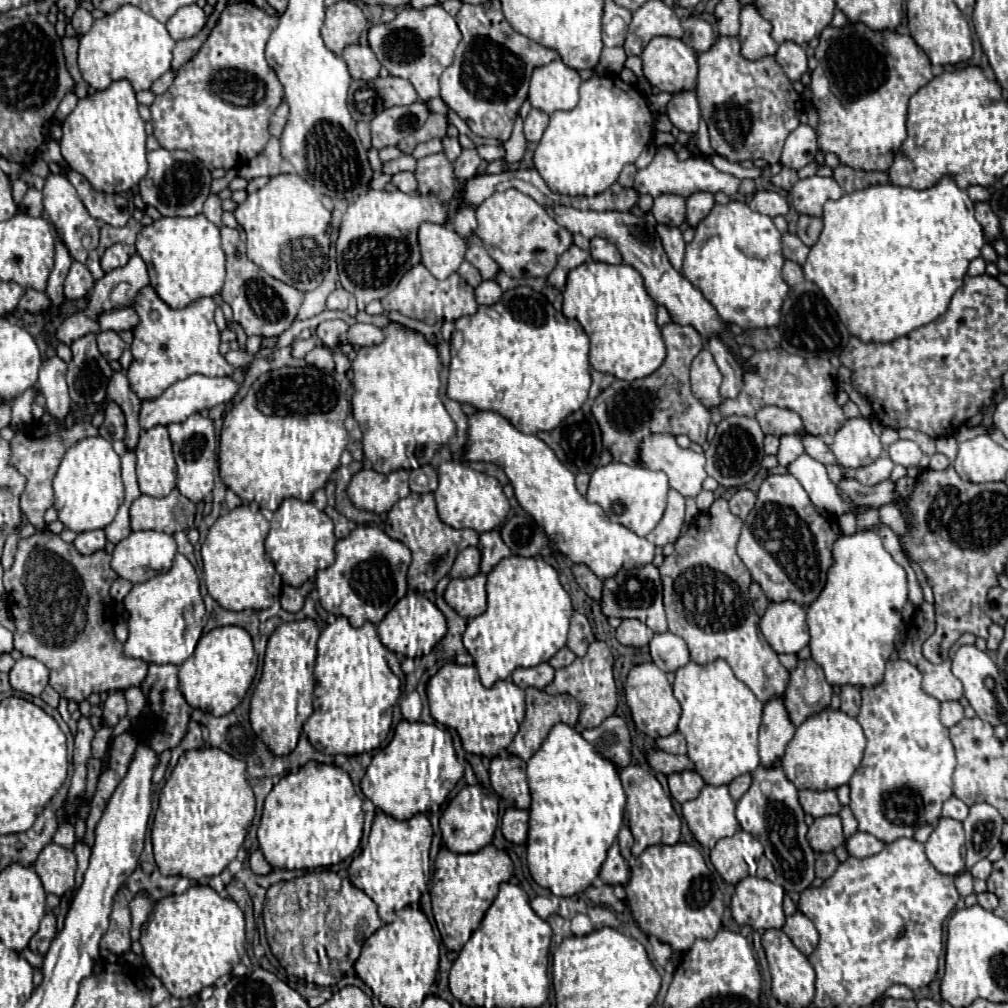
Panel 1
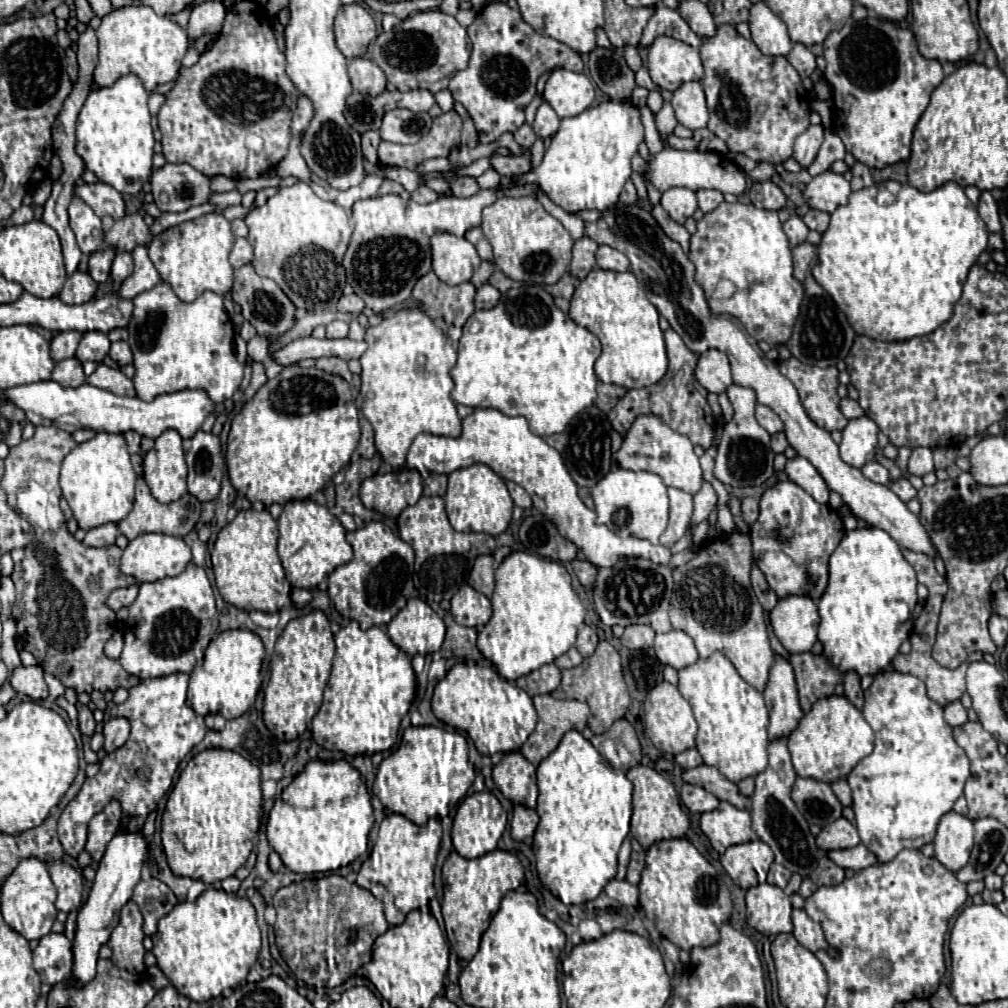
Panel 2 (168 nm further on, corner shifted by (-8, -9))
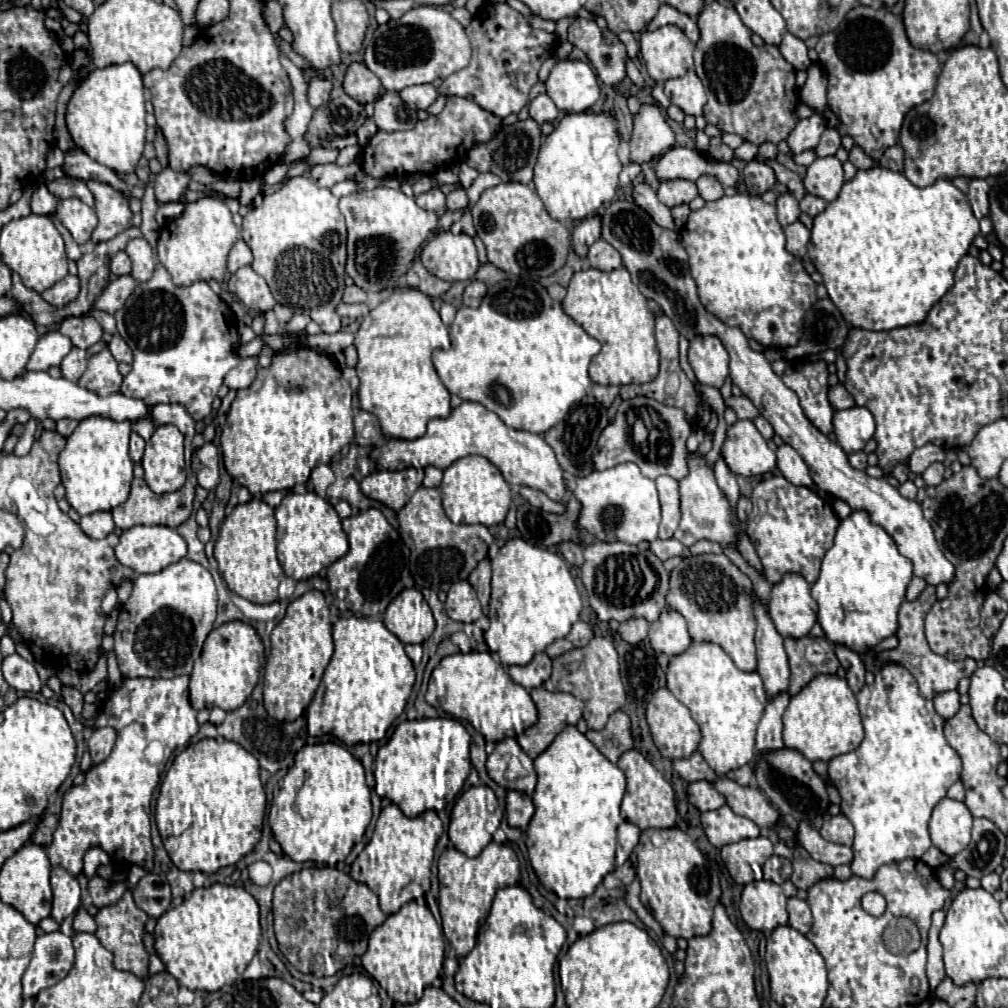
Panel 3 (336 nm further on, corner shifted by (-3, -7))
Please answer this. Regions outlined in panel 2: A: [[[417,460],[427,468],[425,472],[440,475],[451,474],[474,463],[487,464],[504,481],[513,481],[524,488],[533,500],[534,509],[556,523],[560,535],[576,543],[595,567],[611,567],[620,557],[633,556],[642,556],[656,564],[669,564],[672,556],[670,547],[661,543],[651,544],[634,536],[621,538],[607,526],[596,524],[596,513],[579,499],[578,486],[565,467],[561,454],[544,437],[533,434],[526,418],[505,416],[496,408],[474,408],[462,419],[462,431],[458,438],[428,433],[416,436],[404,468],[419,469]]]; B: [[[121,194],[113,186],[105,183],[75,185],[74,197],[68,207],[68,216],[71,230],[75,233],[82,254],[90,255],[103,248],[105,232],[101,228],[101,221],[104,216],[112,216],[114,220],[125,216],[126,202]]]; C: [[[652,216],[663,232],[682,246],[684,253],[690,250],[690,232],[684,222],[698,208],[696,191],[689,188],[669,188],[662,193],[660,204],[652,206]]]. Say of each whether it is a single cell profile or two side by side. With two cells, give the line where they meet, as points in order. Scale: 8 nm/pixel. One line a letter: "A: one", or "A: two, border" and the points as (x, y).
A: one
B: two, border (74, 196), (80, 197), (101, 218)
C: two, border (660, 203), (672, 219), (683, 225)

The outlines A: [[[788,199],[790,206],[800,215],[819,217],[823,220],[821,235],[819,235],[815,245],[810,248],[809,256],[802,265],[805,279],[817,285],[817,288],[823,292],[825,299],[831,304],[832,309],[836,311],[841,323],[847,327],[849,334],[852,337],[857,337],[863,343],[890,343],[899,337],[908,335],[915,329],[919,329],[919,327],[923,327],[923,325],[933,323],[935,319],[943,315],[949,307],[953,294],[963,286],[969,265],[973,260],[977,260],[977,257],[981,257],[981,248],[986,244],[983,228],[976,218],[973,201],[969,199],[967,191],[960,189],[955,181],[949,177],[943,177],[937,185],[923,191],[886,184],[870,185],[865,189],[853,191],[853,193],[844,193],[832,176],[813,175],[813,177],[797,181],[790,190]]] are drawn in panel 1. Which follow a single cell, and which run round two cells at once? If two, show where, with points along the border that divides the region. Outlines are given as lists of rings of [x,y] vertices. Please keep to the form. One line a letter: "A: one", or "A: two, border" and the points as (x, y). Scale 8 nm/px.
A: two, border (844, 194), (836, 199), (829, 199), (824, 204), (822, 217)

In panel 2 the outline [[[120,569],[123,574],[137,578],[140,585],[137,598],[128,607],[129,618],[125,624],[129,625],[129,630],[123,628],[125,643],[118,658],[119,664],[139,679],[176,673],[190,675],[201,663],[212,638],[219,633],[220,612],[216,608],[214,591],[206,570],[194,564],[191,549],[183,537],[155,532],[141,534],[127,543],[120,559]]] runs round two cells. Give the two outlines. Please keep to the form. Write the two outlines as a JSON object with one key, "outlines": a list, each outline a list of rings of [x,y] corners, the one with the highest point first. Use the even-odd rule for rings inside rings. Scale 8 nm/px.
{"outlines":[[[[150,532],[127,543],[120,559],[120,569],[123,574],[137,578],[139,583],[155,582],[160,578],[178,576],[190,562],[192,552],[183,537]]],[[[192,561],[178,576],[140,583],[138,596],[128,607],[129,618],[125,624],[129,625],[129,630],[123,628],[125,643],[118,661],[125,671],[139,679],[145,679],[176,673],[190,675],[190,672],[197,668],[203,659],[205,649],[219,633],[220,612],[216,608],[212,584],[205,571]]]]}

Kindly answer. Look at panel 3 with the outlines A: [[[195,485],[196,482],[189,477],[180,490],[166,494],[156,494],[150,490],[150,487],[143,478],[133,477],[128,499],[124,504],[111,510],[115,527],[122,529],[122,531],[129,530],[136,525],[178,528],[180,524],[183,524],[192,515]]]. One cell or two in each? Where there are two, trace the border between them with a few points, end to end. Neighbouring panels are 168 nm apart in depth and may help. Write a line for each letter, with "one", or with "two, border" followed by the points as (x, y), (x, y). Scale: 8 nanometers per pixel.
A: one

